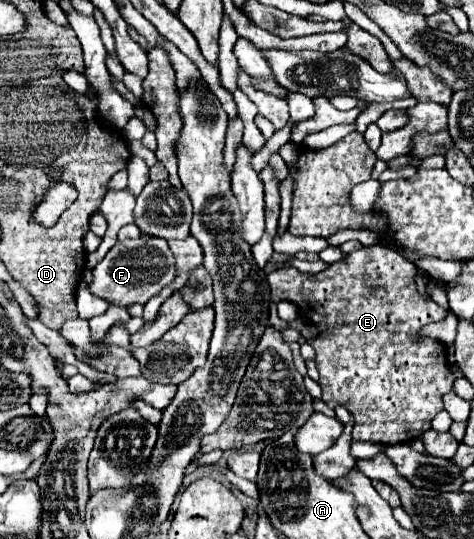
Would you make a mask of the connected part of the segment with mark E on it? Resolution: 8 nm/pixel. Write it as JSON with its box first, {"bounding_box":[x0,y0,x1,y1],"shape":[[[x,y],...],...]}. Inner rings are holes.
{"bounding_box":[267,243,455,445],"shape":[[[377,243],[345,255],[341,261],[329,265],[325,271],[315,275],[303,275],[293,267],[279,269],[267,275],[271,299],[275,303],[295,303],[299,307],[299,315],[317,325],[319,337],[311,339],[309,343],[317,353],[315,363],[321,375],[321,399],[329,407],[345,405],[351,411],[355,419],[355,441],[395,445],[419,439],[425,431],[431,429],[431,419],[441,411],[441,397],[453,387],[455,375],[447,369],[443,343],[421,337],[419,333],[427,323],[445,319],[447,311],[441,311],[437,303],[433,303],[431,299],[423,299],[417,293],[415,273],[417,267],[407,261],[399,251]]]}

